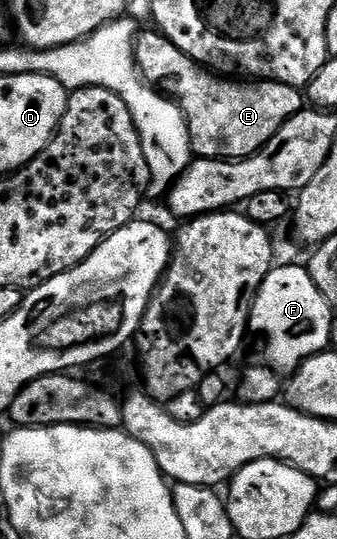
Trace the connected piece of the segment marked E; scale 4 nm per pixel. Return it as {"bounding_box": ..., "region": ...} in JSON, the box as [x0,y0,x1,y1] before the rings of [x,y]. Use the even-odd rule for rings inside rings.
{"bounding_box":[134,31,304,157],"region":[[[157,31],[139,32],[134,43],[134,61],[146,84],[176,98],[188,123],[190,148],[198,157],[250,157],[304,107],[301,88],[279,81],[227,79],[184,55],[176,43]]]}

